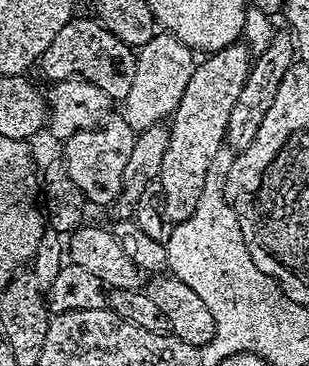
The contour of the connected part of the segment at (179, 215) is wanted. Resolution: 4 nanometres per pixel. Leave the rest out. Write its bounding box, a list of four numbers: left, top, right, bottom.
[160,43,252,223]

